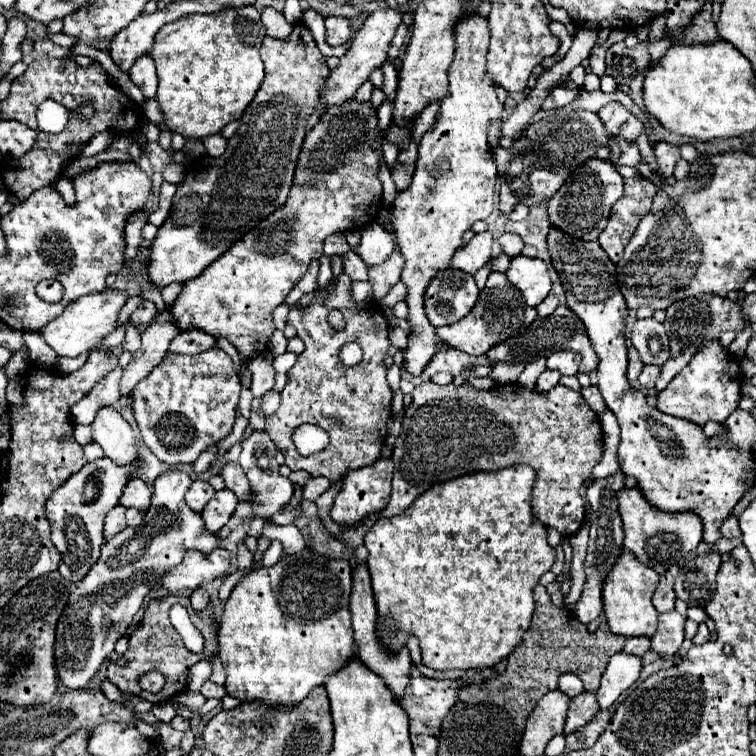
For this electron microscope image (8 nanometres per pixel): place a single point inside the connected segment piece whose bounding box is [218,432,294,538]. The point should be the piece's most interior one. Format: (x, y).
(269, 491)

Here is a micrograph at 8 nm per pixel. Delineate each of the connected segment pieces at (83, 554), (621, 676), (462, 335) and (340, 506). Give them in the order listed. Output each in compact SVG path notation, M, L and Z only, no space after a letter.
M102 456L94 462L86 462L46 500L44 510L52 526L52 542L60 550L62 560L72 568L72 572L76 572L76 580L84 578L88 568L92 568L92 564L100 558L100 546L104 542L104 516L110 508L118 506L126 484L136 474L140 464L142 460L134 460L132 464L118 466L108 456Z
M624 652L612 656L602 676L602 684L596 692L600 710L608 710L618 700L618 696L638 680L640 670L642 662L638 656L628 656Z
M492 272L486 280L484 290L480 292L476 306L468 312L468 316L464 316L456 324L436 328L436 334L442 340L446 340L452 348L464 350L470 356L484 356L488 352L488 348L508 340L518 328L530 326L534 322L534 318L536 318L536 310L530 308L528 304L524 304L520 290L508 282L506 274L504 272Z
M380 458L372 466L364 466L360 470L350 470L340 494L336 496L332 508L330 508L330 518L340 524L342 528L354 528L358 526L366 516L378 514L384 510L384 506L390 500L390 484L392 484L392 460L390 458Z

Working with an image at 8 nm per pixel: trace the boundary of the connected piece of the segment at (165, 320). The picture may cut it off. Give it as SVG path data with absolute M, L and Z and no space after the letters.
M166 306L152 324L142 332L142 348L134 354L132 362L124 368L122 380L120 380L120 394L130 394L130 390L152 370L152 364L156 360L164 358L164 352L168 352L170 342L180 334L180 328L170 312L170 306Z

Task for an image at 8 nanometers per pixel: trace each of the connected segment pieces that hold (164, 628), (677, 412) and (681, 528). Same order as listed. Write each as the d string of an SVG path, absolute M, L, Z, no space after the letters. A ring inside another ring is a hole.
M170 594L170 596L164 596L164 598L158 598L158 600L152 600L144 612L144 618L140 622L138 628L132 630L130 634L130 648L124 652L124 658L126 658L126 666L120 666L118 662L108 662L108 668L106 668L106 676L120 688L120 692L124 694L136 694L136 696L144 696L146 700L158 704L158 702L164 702L168 700L170 696L174 694L180 694L184 692L186 688L186 676L188 676L188 670L204 660L204 658L210 658L218 652L218 642L216 642L216 624L212 620L200 620L198 614L192 610L190 606L190 598L186 594ZM172 604L182 604L188 608L188 614L190 614L190 620L192 624L202 632L204 636L204 650L200 654L194 654L190 652L184 642L182 642L182 636L174 630L174 626L170 624L170 618L168 618L168 610ZM148 670L158 670L164 674L166 678L166 684L164 688L158 692L158 694L150 694L150 692L144 692L140 686L138 686L138 676L148 672Z
M720 342L704 346L686 368L662 390L656 394L656 408L664 414L690 420L698 426L704 426L708 420L724 422L736 408L740 400L742 370L738 360L734 360Z
M622 488L618 492L618 512L624 522L624 548L630 550L644 566L650 566L662 576L672 564L678 564L688 552L696 550L702 542L702 522L696 514L668 514L656 512L638 492L638 488Z

